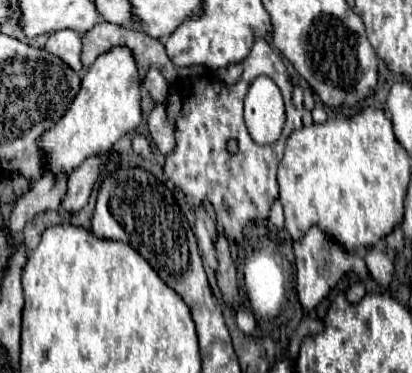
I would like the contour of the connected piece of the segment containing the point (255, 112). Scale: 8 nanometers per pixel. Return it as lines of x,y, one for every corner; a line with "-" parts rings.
258,76
254,82
254,88
266,86
268,98
262,98
262,92
250,92
250,96
246,96
246,126
256,144
274,144
286,122
282,92
274,82
268,82
272,80
266,76

